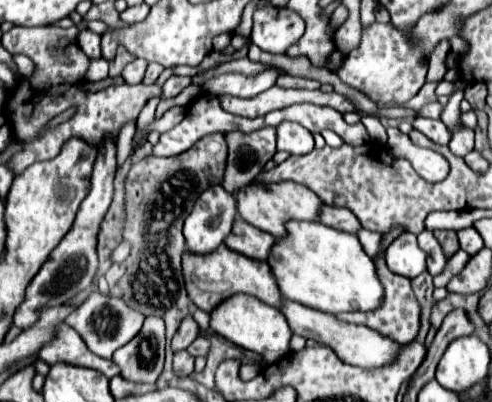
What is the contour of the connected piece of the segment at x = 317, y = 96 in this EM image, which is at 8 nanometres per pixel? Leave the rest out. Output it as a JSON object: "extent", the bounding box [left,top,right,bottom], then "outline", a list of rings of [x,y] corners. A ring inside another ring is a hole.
{"extent":[221,86,357,116],"outline":[[[271,86],[269,90],[253,96],[253,98],[235,98],[235,96],[221,96],[221,106],[227,112],[233,112],[237,116],[263,116],[271,110],[279,110],[297,102],[311,102],[319,106],[331,106],[339,112],[357,112],[357,106],[343,94],[331,92],[325,94],[321,90],[295,90],[295,88],[281,88],[281,86]]]}

